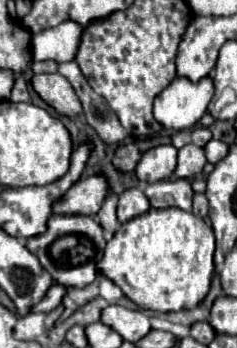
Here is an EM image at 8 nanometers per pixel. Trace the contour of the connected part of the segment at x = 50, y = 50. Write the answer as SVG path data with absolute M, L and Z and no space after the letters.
M63 21L57 27L43 29L41 33L31 37L31 55L33 61L73 61L79 49L83 27L75 21Z

